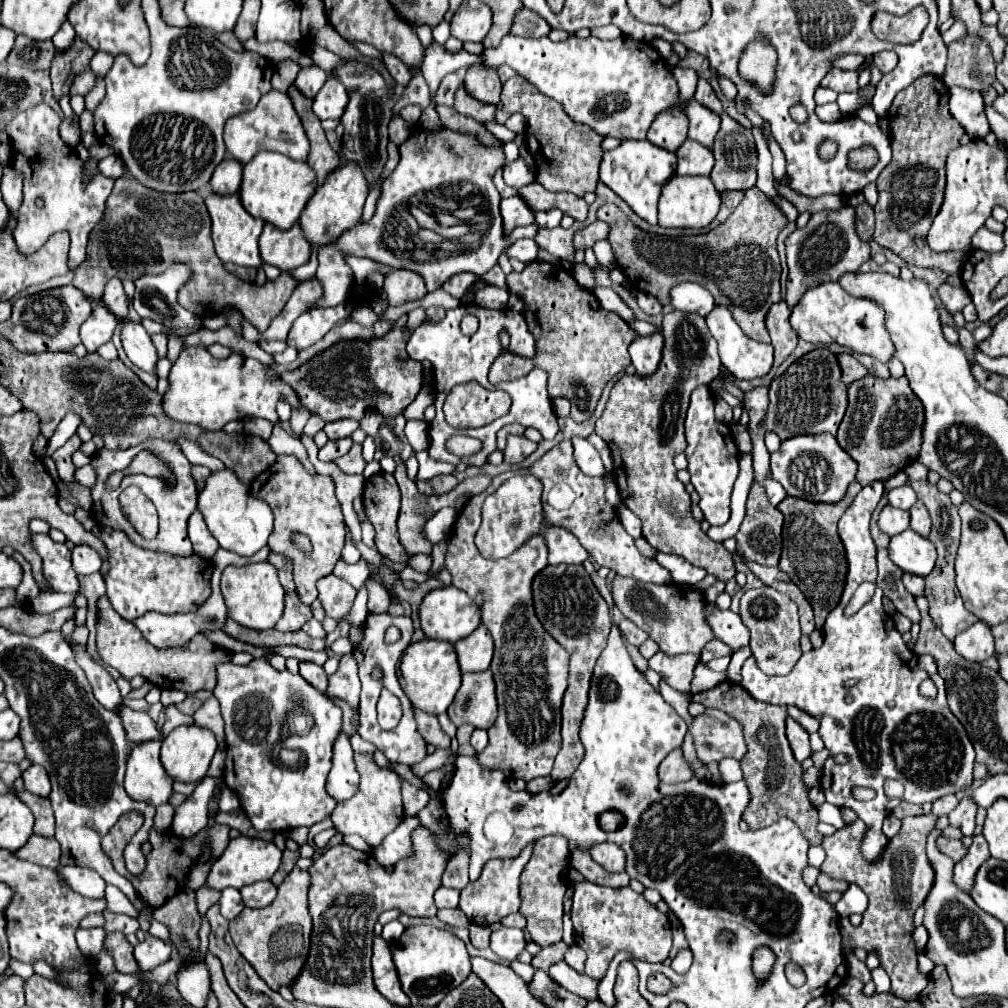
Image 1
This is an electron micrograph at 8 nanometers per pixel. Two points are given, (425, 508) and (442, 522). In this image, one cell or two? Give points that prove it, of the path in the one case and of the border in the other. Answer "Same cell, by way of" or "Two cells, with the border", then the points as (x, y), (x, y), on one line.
Two cells, with the border (433, 545), (424, 540), (423, 525), (442, 508), (454, 507)

